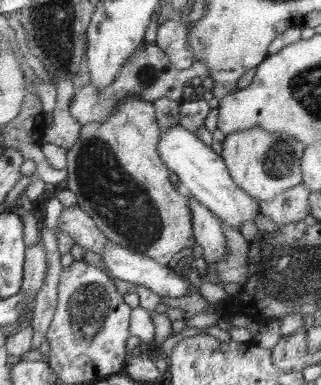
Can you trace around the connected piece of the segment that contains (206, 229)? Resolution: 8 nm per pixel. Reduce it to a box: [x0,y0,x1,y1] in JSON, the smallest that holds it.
[190,198,227,266]

